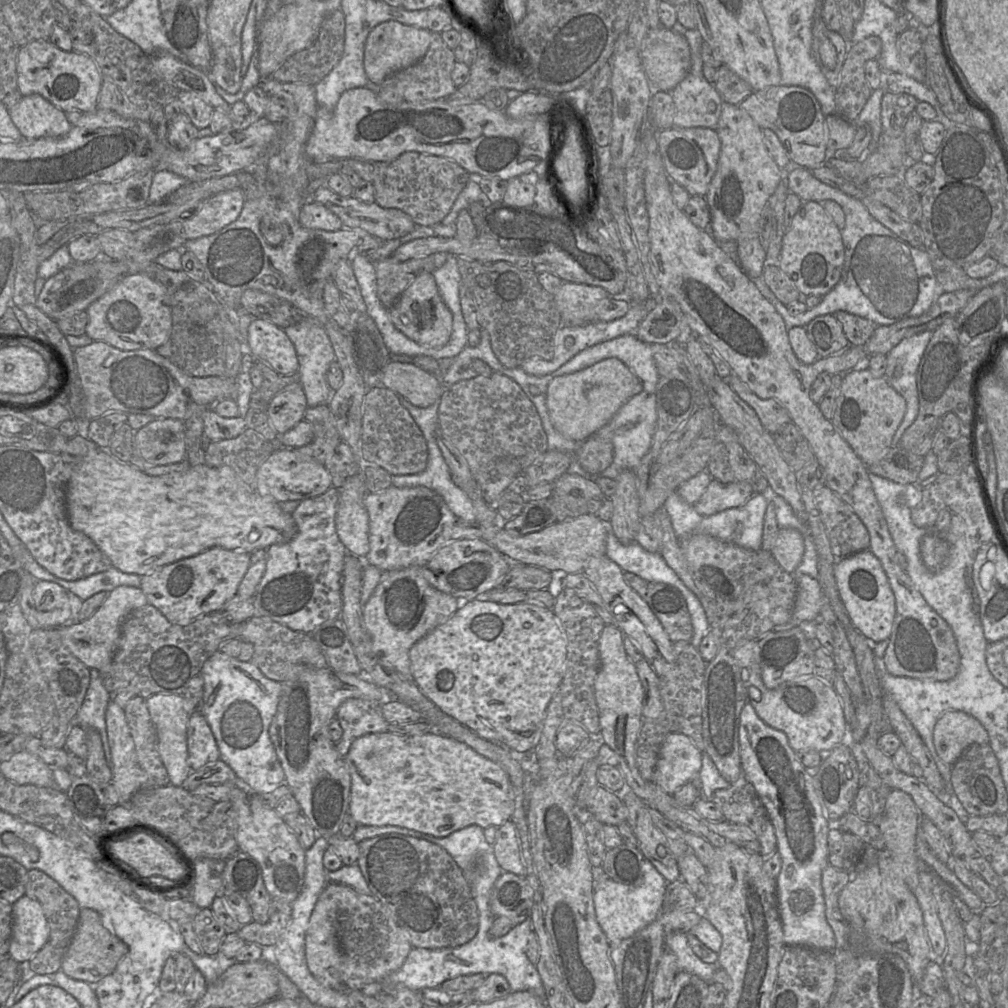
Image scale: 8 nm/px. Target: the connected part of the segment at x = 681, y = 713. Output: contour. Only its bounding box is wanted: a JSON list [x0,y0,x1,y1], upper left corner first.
[635,642,707,782]

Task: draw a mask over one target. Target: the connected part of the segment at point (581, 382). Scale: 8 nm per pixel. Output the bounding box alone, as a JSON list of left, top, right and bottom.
[546,357,641,441]

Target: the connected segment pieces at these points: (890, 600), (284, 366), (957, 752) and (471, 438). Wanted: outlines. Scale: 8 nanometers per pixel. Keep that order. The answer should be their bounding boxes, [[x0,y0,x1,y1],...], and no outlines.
[[834,550,896,642],[246,320,299,375],[933,711,989,765],[438,371,547,484]]

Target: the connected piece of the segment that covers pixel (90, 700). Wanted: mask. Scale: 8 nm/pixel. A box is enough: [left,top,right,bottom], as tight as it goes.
[73,668,112,770]

